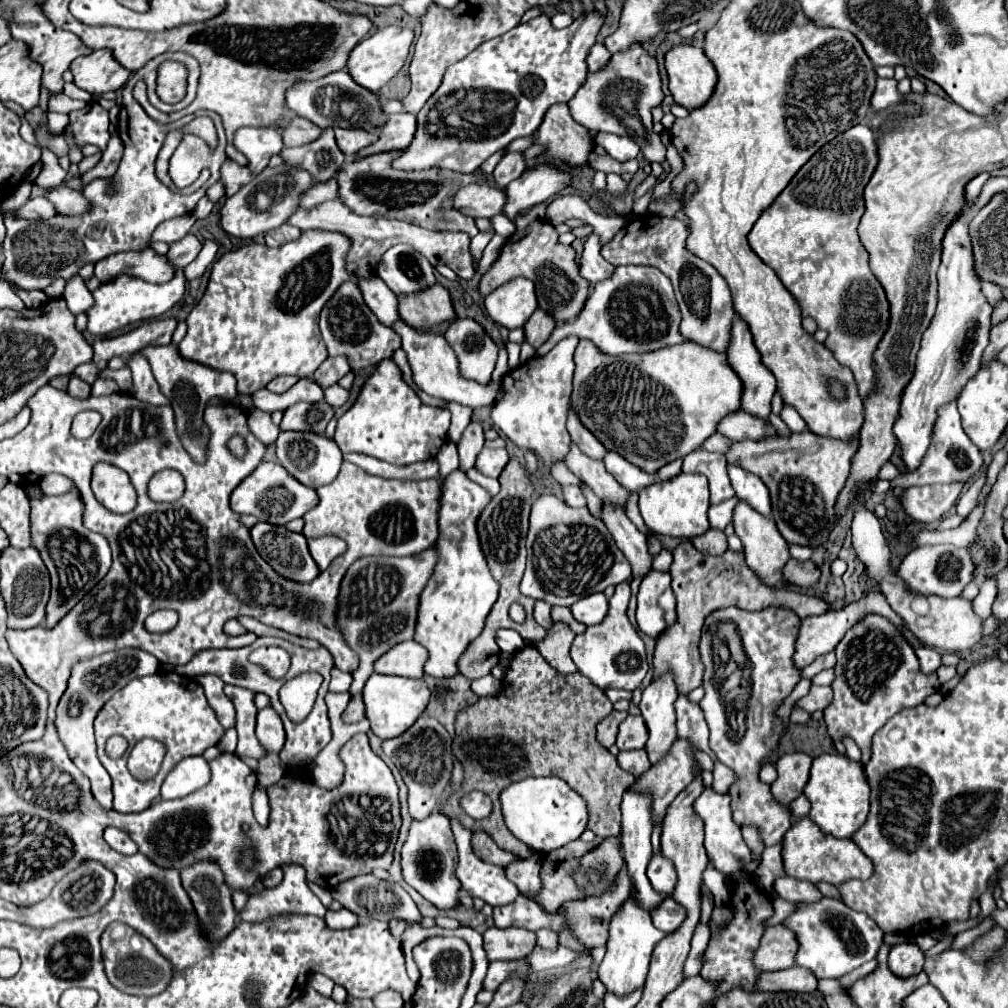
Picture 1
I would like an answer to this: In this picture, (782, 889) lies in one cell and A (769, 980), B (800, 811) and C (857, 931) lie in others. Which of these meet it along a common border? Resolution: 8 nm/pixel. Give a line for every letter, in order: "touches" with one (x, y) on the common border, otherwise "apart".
A: apart
B: apart
C: touches (808, 901)

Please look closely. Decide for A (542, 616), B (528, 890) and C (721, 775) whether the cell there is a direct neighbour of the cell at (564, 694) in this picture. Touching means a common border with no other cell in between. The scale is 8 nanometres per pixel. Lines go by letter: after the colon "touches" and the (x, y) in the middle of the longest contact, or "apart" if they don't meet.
A: apart
B: touches (529, 856)
C: apart

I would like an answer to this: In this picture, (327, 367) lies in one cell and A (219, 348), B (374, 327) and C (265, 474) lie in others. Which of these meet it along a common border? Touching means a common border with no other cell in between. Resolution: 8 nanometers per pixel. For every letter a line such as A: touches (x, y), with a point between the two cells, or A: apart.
A: touches (319, 366)
B: touches (345, 357)
C: apart

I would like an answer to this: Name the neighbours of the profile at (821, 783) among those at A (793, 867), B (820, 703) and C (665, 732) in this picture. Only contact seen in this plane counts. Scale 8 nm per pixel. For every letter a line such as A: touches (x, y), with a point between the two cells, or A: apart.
A: touches (824, 831)
B: apart
C: apart

